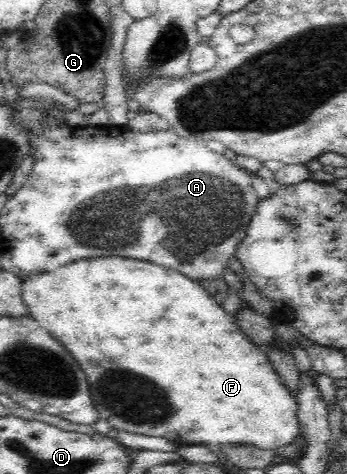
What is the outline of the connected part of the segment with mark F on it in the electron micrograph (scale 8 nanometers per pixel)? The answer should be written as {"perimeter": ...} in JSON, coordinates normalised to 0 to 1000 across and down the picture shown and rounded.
{"perimeter":[[[354,540],[236,544],[231,553],[219,549],[196,561],[179,561],[173,570],[156,570],[156,574],[127,570],[127,574],[81,582],[63,595],[61,618],[81,648],[84,667],[98,667],[98,675],[110,675],[115,688],[127,688],[173,726],[184,726],[190,738],[225,759],[225,768],[248,785],[285,886],[311,890],[323,911],[357,909],[375,916],[496,922],[499,928],[524,932],[530,939],[680,937],[749,943],[749,949],[818,945],[865,924],[865,899],[856,882],[859,846],[813,808],[795,778],[775,764],[767,741],[749,728],[726,726],[680,692],[683,681],[646,656],[617,624],[533,578],[519,578],[501,568],[473,565],[473,561],[450,561],[432,553],[403,553],[398,546],[357,544]]]}

